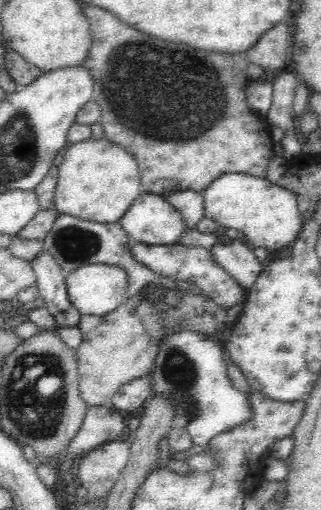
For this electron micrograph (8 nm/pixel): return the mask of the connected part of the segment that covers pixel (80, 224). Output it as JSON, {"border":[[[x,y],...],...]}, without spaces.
{"border":[[[59,213],[54,223],[52,223],[52,227],[50,227],[50,232],[45,236],[43,243],[44,249],[53,254],[53,258],[61,267],[65,276],[81,265],[89,263],[116,265],[125,269],[128,284],[126,298],[138,295],[146,287],[146,283],[155,282],[168,290],[176,289],[177,284],[170,278],[154,273],[154,271],[132,258],[129,241],[128,235],[120,221],[100,223]]]}

